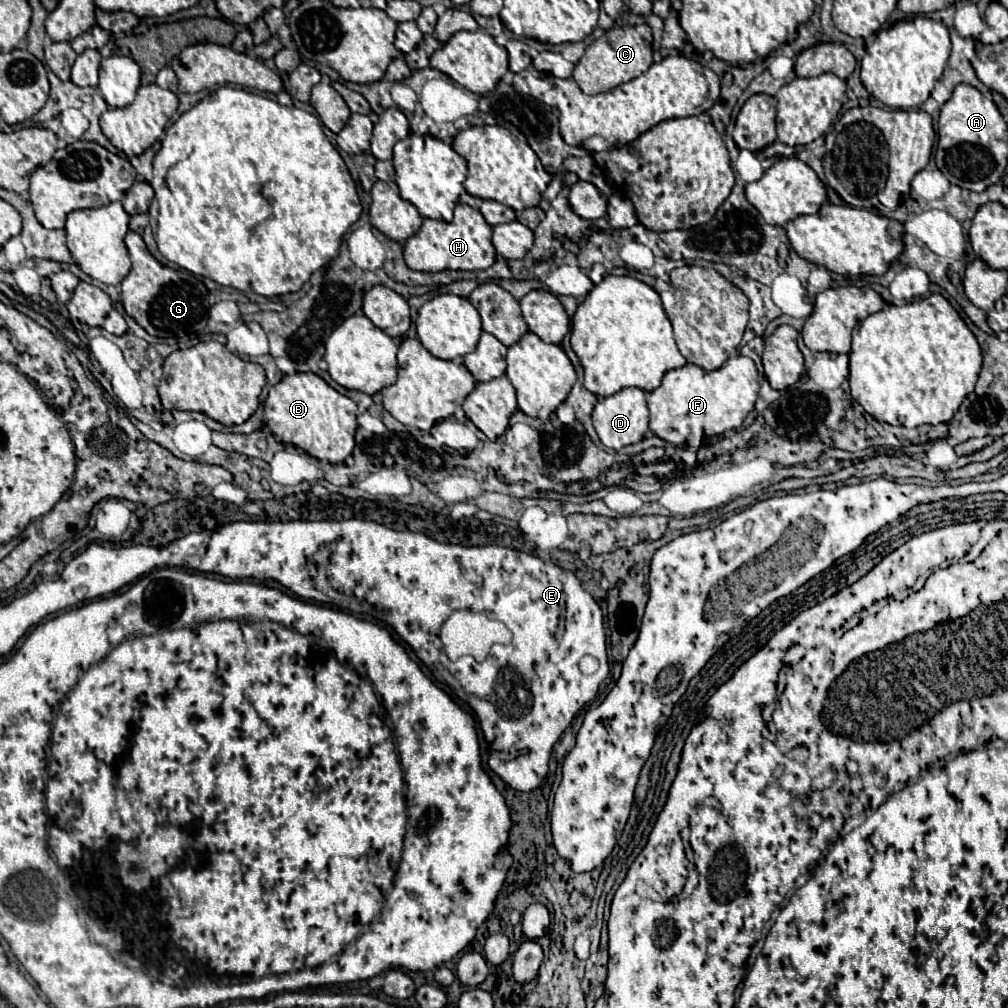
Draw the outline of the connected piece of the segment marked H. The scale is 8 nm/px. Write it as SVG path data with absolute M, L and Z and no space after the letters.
M457 205L455 217L451 223L425 219L421 229L407 239L405 243L405 261L413 271L445 271L445 269L459 269L459 271L475 271L475 269L487 269L495 263L495 247L491 243L493 227L483 219L483 215L469 207L469 205Z

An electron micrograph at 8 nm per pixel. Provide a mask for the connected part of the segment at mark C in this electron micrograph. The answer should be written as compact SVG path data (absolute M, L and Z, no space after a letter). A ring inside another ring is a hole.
M647 24L636 26L613 27L601 39L593 41L579 63L575 65L573 79L587 95L597 95L603 91L611 91L621 83L627 83L639 77L653 63L652 30Z

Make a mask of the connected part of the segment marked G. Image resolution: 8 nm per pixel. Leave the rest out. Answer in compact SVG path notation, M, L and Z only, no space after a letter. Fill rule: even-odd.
M129 231L125 237L133 269L121 283L121 299L129 317L133 317L153 337L177 337L181 347L195 345L205 331L209 313L209 291L199 277L161 265L145 247L139 233Z

